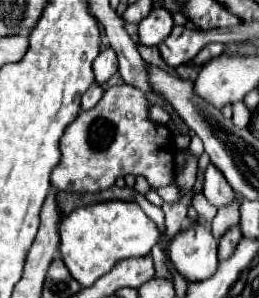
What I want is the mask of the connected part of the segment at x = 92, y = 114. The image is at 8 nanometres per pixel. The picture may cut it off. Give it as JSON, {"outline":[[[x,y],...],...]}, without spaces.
{"outline":[[[115,85],[109,87],[103,93],[103,99],[89,111],[81,111],[77,119],[65,129],[61,137],[61,161],[55,167],[51,175],[51,185],[59,191],[101,191],[107,189],[115,183],[117,177],[125,177],[127,173],[131,175],[143,175],[151,189],[161,189],[173,183],[175,179],[175,141],[167,125],[153,123],[149,119],[149,107],[151,103],[147,101],[145,93],[131,85]]]}

